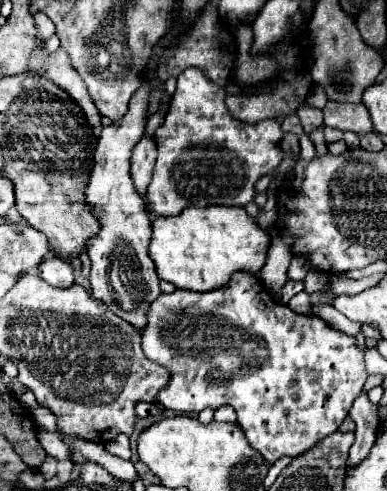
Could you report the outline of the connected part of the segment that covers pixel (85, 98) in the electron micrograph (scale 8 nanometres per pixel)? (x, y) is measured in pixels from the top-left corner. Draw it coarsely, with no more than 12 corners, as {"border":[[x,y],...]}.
{"border":[[64,50],[50,54],[44,74],[66,90],[100,134],[100,116]]}

